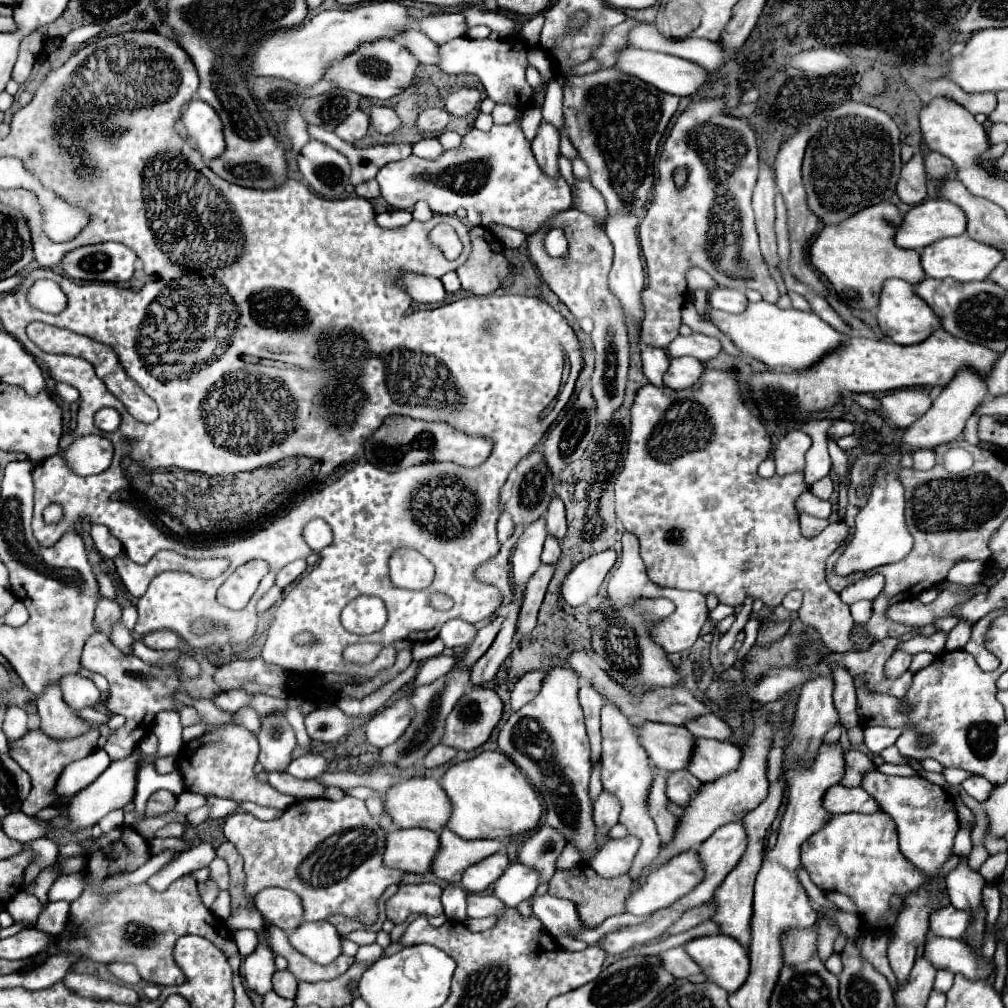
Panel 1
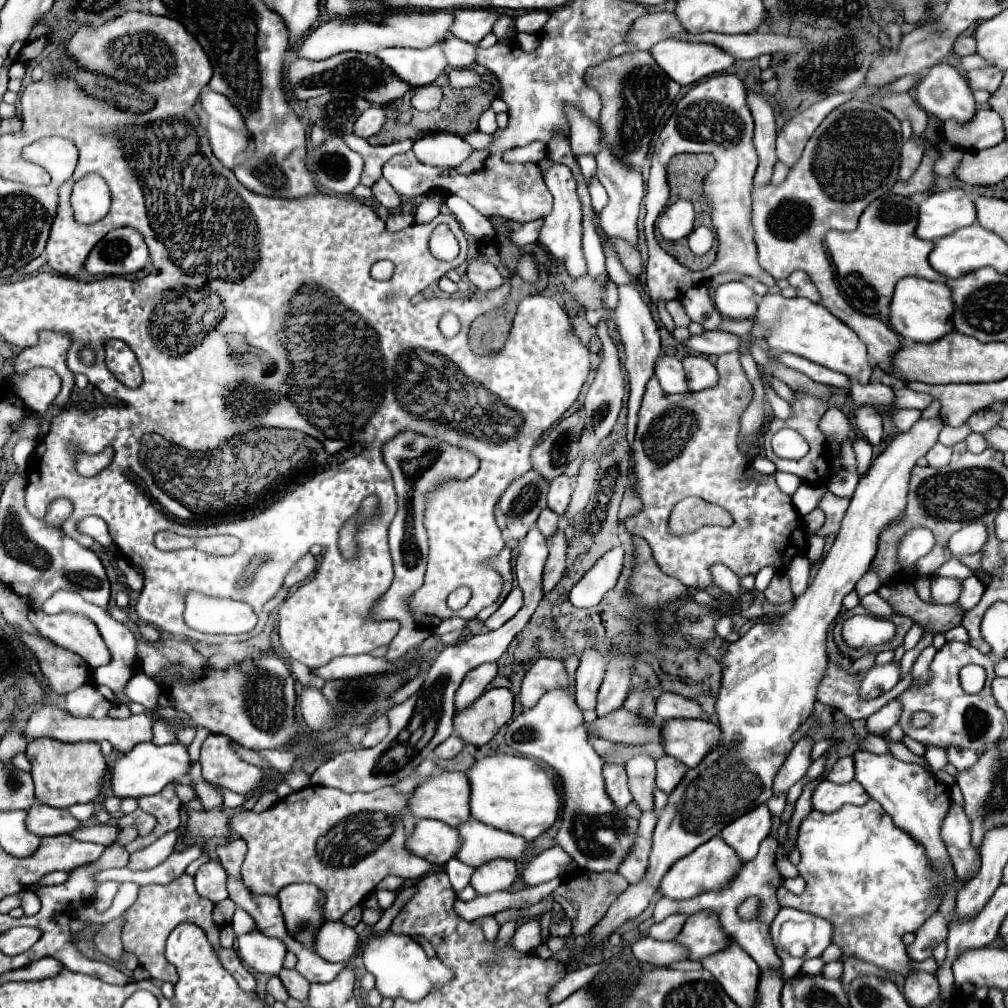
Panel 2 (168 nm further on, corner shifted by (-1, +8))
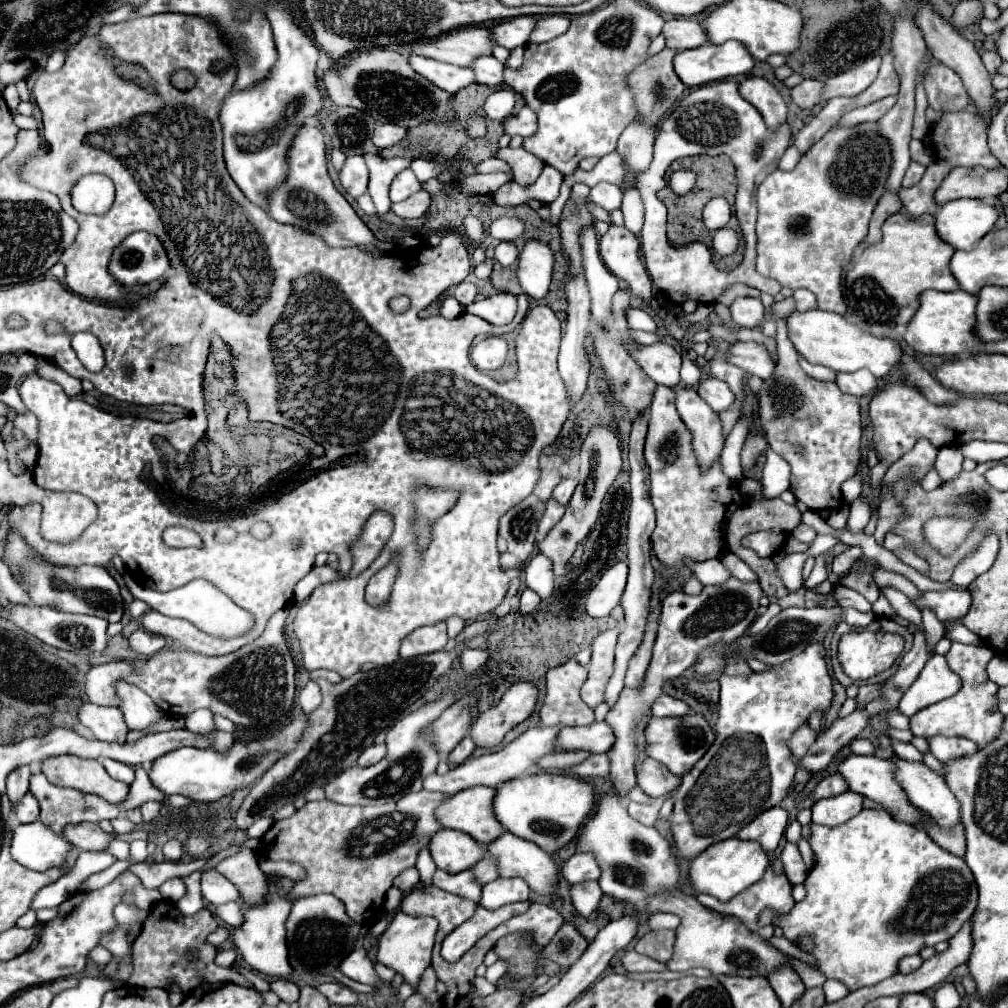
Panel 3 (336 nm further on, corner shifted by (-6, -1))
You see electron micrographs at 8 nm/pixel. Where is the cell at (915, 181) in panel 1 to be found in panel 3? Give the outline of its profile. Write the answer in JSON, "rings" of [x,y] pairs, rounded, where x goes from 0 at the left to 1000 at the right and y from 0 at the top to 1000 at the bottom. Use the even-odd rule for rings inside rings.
{"rings":[[[904,161],[902,169],[900,169],[898,177],[896,177],[896,185],[898,185],[898,187],[900,187],[900,185],[908,185],[908,183],[916,177],[916,171],[918,171],[918,165],[916,165],[916,163]]]}

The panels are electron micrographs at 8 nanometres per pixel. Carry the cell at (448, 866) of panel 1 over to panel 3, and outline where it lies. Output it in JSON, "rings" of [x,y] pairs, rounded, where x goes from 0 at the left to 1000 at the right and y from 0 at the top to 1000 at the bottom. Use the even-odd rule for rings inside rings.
{"rings":[[[507,825],[497,827],[483,841],[485,841],[485,847],[491,849],[493,855],[495,855],[495,869],[499,869],[499,871],[515,869],[535,889],[549,889],[549,887],[553,887],[553,883],[555,883],[555,861],[551,857],[551,849],[549,847],[541,845],[539,841],[531,839],[529,835],[523,835],[523,833],[507,827]]]}

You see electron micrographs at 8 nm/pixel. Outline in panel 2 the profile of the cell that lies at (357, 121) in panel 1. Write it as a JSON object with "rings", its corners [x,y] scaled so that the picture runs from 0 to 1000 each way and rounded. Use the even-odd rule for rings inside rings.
{"rings":[[[367,106],[363,108],[351,122],[351,132],[355,136],[361,136],[365,138],[367,134],[373,134],[379,124],[383,122],[383,114],[381,114],[381,108],[379,106]]]}

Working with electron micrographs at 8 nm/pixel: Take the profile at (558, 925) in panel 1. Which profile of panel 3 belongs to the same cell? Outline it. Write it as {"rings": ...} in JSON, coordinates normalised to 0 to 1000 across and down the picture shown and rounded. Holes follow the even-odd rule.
{"rings":[[[511,895],[511,897],[499,899],[495,903],[481,903],[481,901],[475,899],[463,915],[459,915],[455,921],[451,921],[439,933],[439,940],[438,940],[439,950],[445,952],[445,954],[453,954],[483,925],[487,925],[495,917],[503,915],[505,911],[519,907],[523,901],[525,901],[525,895]]]}

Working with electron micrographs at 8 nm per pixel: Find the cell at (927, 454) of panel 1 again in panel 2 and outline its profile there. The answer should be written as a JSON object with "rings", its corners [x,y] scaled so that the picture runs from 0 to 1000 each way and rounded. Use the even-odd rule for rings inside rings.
{"rings":[[[929,439],[921,449],[919,449],[919,457],[923,463],[931,465],[935,461],[940,461],[942,459],[942,451],[944,451],[944,445],[935,441],[935,439]]]}

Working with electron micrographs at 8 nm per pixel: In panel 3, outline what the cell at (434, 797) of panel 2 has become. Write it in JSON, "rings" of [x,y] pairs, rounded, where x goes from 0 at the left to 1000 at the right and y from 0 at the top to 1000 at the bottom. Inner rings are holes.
{"rings":[[[479,780],[457,784],[436,800],[436,815],[439,815],[441,821],[457,823],[469,829],[477,837],[485,837],[501,825],[489,808],[491,788],[493,782]]]}

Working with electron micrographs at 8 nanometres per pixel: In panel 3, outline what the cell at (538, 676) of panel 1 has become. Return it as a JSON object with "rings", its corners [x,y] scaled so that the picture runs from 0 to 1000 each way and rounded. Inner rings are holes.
{"rings":[[[570,653],[543,667],[543,687],[535,706],[541,720],[580,720],[590,716],[588,702],[584,702],[574,690],[580,675],[582,663]]]}

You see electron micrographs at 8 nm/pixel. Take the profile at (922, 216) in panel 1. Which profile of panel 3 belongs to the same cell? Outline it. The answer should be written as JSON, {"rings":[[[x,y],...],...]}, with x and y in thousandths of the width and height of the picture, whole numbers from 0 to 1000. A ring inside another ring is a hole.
{"rings":[[[945,198],[928,212],[932,234],[949,248],[963,248],[989,220],[991,210],[975,198]]]}

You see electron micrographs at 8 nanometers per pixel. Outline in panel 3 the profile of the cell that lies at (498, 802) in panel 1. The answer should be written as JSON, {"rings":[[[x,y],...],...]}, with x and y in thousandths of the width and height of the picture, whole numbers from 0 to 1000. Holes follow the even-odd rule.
{"rings":[[[529,768],[501,776],[493,782],[491,810],[499,819],[525,835],[531,835],[545,847],[572,831],[576,819],[590,802],[590,782],[574,772],[561,768]]]}

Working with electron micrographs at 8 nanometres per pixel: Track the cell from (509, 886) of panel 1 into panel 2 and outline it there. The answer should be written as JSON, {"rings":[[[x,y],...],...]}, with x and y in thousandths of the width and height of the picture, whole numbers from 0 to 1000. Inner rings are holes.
{"rings":[[[550,838],[542,844],[522,852],[520,862],[516,866],[516,872],[522,880],[530,880],[534,876],[540,876],[540,874],[554,870],[556,862],[563,856],[565,856],[565,848],[556,838]]]}

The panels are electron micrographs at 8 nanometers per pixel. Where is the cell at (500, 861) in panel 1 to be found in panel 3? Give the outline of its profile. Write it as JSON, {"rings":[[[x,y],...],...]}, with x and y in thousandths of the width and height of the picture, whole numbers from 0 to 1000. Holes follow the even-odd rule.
{"rings":[[[493,871],[493,873],[485,875],[483,879],[479,879],[475,897],[483,903],[493,903],[507,895],[525,893],[525,885],[527,883],[525,883],[523,875],[519,875],[517,871]]]}

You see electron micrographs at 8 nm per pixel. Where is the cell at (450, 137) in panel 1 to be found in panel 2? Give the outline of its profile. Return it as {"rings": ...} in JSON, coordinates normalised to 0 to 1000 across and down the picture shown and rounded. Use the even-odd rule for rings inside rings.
{"rings":[[[470,130],[470,132],[464,132],[464,134],[458,134],[458,138],[462,142],[466,142],[470,148],[476,148],[476,146],[482,146],[486,142],[486,134],[480,134],[478,130]]]}

